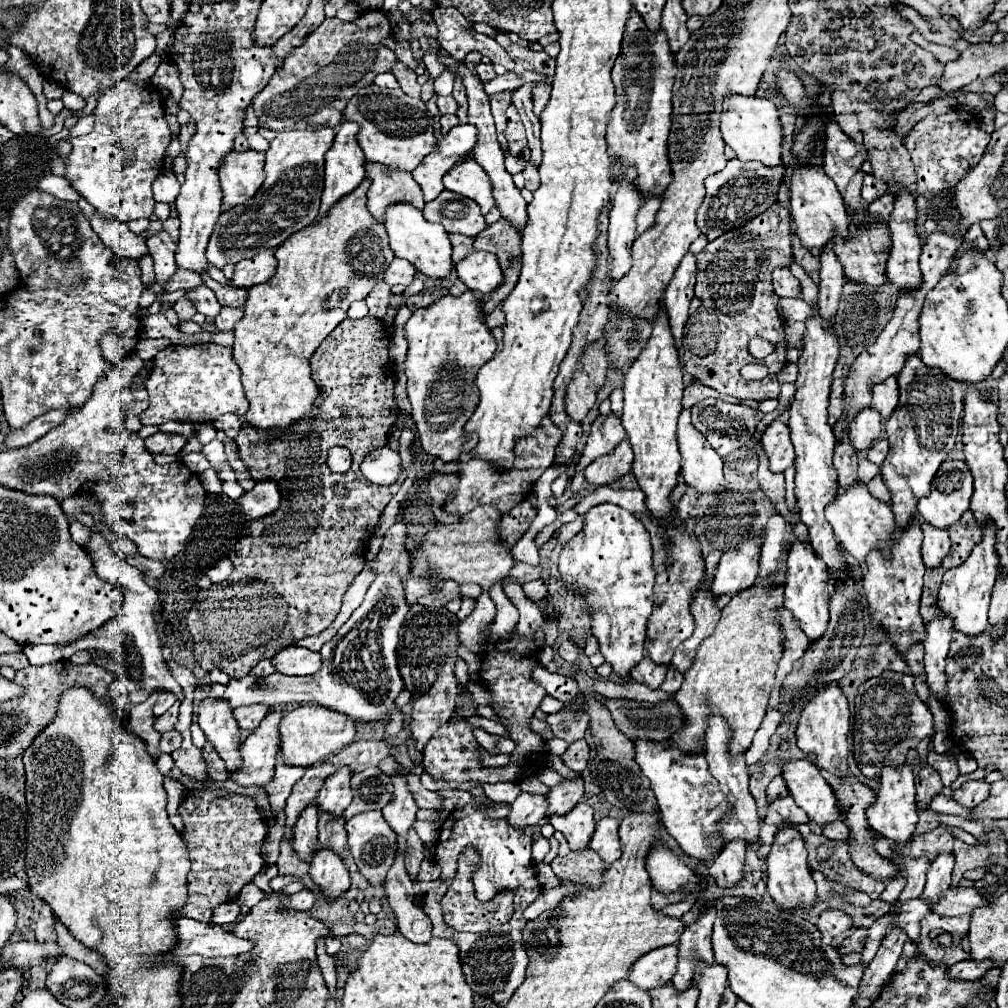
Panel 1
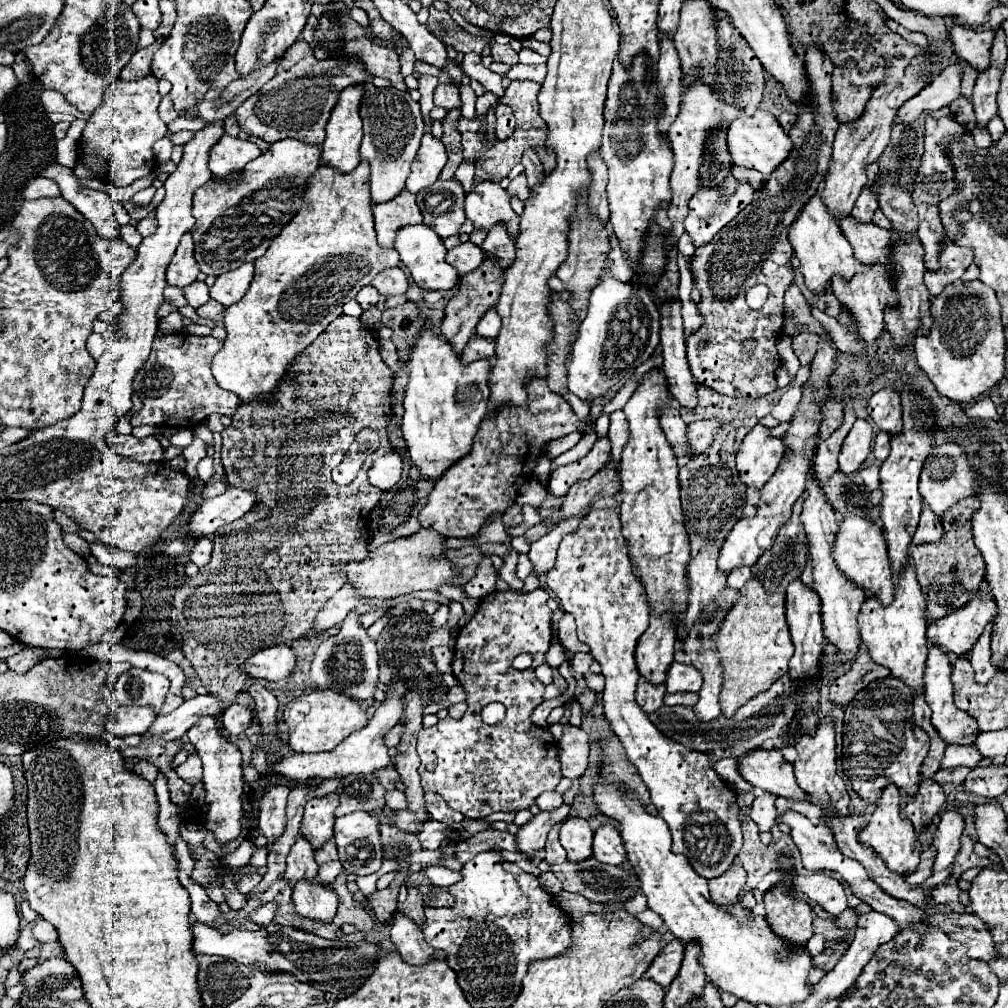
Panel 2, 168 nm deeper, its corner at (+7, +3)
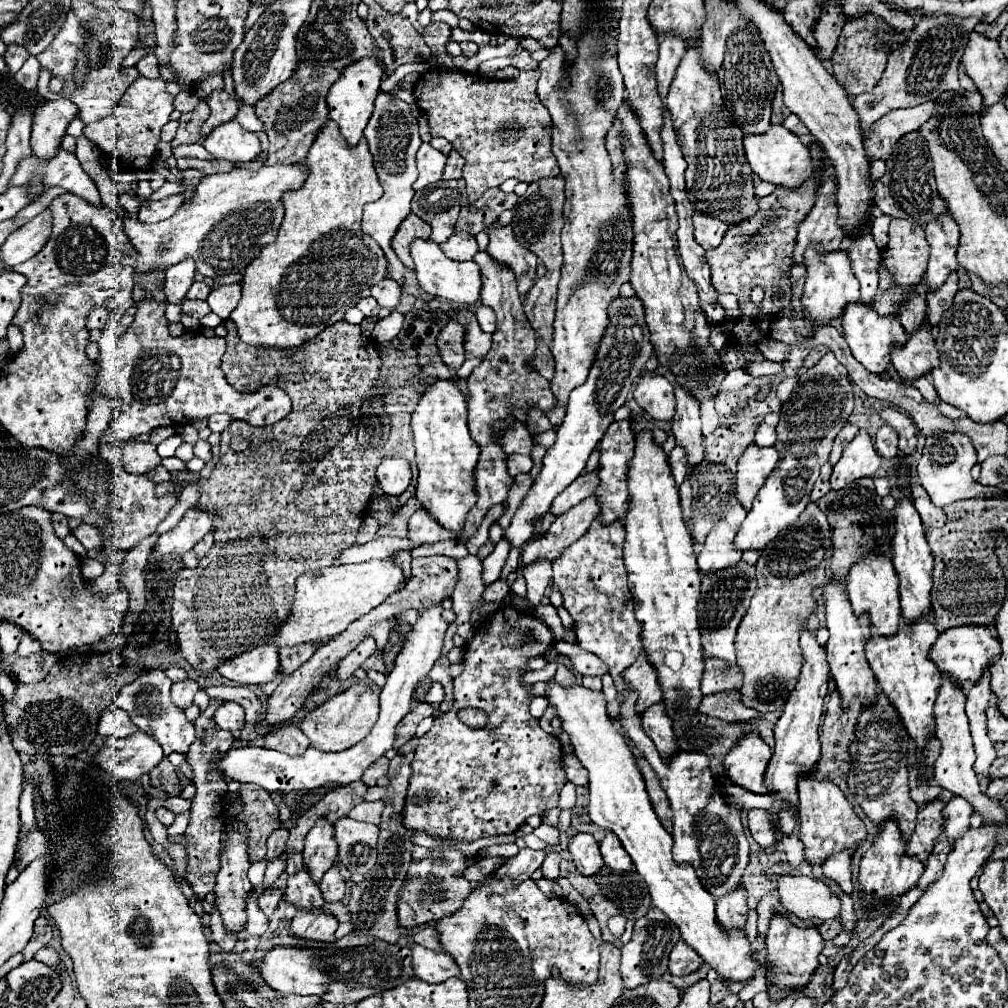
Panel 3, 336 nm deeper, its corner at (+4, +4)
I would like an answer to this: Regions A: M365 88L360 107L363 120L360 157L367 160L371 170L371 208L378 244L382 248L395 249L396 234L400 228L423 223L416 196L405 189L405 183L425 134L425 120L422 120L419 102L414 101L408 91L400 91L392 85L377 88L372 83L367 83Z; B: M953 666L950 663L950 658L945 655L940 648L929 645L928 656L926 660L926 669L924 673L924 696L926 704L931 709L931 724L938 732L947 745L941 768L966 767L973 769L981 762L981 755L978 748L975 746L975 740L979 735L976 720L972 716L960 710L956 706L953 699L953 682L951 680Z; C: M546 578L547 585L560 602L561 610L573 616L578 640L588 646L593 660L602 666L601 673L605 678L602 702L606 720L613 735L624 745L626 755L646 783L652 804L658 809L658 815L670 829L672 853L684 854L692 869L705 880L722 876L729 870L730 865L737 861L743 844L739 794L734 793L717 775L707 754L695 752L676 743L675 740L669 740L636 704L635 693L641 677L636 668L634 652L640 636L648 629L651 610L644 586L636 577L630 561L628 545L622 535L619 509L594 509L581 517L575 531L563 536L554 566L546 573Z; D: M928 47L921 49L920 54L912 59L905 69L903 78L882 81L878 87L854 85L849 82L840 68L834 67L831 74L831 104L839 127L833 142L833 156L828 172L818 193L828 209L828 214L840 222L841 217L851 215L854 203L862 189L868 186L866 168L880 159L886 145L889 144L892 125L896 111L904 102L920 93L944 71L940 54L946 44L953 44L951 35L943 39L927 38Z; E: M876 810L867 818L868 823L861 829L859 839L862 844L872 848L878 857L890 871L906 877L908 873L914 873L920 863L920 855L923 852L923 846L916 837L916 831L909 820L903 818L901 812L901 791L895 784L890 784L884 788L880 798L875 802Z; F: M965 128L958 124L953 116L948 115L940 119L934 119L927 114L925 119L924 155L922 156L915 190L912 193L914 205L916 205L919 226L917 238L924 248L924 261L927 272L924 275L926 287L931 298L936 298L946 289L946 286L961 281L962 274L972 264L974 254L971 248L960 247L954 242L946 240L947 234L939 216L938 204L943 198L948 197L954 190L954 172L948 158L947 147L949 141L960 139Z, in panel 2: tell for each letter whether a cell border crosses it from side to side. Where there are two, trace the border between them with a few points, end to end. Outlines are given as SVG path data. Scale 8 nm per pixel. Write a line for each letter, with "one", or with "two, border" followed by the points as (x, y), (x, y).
A: two, border (405, 189), (392, 199), (371, 205)
B: two, border (974, 743), (960, 745), (947, 745)
C: one
D: two, border (873, 88), (859, 117), (853, 122), (839, 123)
E: one
F: two, border (946, 240), (938, 256), (939, 267), (935, 271), (927, 271)

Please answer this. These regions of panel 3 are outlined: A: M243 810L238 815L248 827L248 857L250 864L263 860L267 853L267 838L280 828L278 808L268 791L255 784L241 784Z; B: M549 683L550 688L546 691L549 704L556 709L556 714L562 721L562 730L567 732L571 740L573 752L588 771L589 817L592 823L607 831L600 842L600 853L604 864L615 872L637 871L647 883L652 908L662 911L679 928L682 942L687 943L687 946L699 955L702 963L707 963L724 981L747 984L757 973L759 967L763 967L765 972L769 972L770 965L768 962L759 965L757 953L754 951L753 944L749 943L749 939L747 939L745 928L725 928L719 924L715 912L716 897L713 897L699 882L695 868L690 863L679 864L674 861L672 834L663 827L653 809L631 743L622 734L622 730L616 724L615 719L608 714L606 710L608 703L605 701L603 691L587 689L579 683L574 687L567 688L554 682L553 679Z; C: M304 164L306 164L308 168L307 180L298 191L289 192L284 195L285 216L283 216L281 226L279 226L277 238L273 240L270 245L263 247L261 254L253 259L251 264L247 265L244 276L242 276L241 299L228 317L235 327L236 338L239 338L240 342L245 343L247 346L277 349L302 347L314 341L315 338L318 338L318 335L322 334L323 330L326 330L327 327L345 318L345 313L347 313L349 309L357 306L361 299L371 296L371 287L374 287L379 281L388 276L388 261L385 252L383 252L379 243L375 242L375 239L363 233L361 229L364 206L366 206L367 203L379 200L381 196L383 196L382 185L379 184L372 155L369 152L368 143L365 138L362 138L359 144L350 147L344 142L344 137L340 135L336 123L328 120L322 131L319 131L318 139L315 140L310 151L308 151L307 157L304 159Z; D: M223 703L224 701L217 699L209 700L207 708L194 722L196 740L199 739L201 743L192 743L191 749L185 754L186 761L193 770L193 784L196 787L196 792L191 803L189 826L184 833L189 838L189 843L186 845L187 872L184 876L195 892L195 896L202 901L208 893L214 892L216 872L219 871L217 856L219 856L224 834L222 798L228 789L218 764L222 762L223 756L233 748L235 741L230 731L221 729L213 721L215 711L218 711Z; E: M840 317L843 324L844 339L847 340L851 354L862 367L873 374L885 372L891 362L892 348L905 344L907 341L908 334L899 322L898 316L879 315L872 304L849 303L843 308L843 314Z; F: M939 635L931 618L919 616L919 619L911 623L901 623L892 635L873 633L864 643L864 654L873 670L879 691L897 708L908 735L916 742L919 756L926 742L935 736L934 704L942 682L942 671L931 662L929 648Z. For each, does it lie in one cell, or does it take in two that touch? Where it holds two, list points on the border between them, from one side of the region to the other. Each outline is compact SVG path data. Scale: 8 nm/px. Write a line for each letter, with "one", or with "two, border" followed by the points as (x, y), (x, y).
A: one
B: two, border (607, 831), (610, 830), (620, 841), (624, 850), (630, 856), (634, 869)
C: one
D: one
E: one
F: one

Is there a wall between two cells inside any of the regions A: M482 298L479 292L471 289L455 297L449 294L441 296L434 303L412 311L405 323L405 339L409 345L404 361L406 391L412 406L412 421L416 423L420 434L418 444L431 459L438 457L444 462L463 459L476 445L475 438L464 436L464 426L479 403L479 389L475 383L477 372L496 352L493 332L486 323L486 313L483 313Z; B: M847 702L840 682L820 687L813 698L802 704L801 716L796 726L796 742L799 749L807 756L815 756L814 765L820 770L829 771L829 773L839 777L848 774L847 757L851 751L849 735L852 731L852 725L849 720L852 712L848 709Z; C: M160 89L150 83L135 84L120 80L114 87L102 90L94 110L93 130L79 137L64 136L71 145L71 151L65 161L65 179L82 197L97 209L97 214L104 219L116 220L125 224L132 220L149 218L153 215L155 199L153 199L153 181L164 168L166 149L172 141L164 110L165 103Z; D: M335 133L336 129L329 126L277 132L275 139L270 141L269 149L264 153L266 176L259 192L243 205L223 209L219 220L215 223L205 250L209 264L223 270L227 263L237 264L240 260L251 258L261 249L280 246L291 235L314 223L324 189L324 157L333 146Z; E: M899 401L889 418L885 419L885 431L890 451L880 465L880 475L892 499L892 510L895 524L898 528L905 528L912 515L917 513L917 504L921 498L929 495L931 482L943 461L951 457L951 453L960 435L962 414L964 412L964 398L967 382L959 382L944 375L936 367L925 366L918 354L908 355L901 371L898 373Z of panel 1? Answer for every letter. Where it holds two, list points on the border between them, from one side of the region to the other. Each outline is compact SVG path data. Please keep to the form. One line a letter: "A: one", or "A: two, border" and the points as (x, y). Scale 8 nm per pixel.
A: one
B: one
C: one
D: one
E: one

